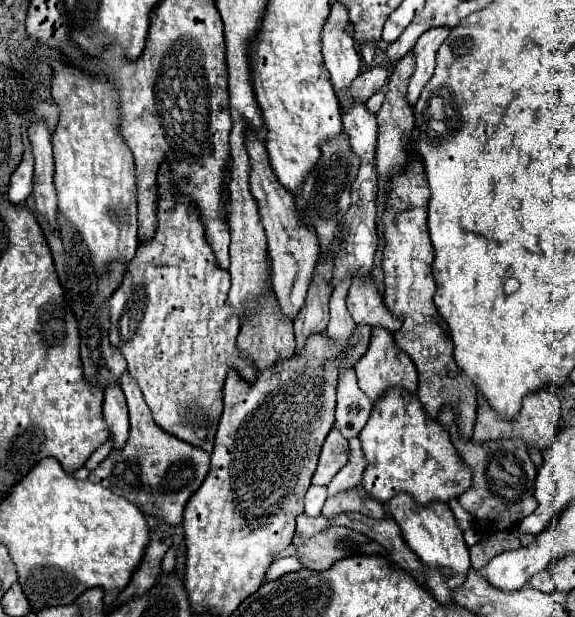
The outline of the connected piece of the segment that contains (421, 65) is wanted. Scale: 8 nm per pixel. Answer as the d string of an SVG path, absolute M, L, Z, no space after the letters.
M432 27L414 45L414 55L416 55L416 71L410 77L408 85L408 101L414 105L426 87L426 83L432 79L434 73L434 57L438 53L438 47L444 43L444 39L450 35L452 29L448 27Z

